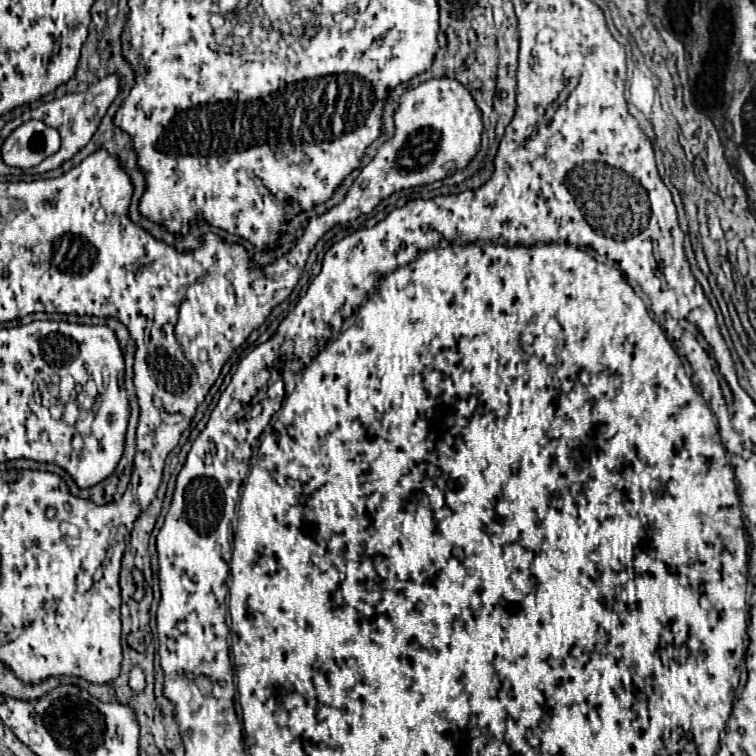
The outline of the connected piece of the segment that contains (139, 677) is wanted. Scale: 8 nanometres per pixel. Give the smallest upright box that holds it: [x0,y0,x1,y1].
[128,666,146,693]

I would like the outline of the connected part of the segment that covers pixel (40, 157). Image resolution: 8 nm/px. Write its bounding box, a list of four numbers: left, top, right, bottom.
[2,119,60,169]

